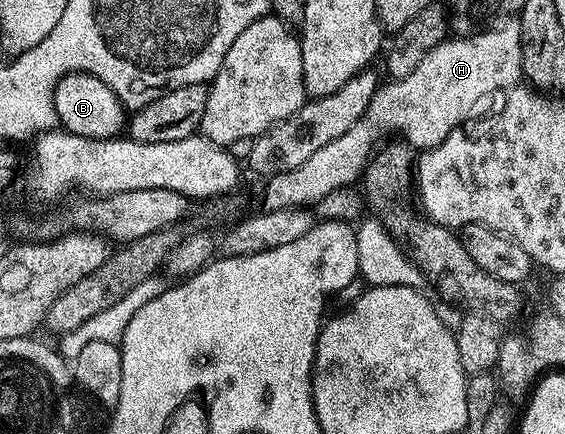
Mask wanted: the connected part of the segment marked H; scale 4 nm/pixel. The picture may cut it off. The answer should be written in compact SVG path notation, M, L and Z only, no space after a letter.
M504 21L495 29L478 31L475 35L445 38L443 43L420 57L410 77L385 82L385 87L384 84L377 86L364 116L350 125L342 137L330 141L330 145L322 145L310 161L302 161L302 165L289 171L275 172L276 183L270 184L264 195L263 210L310 209L322 201L326 193L348 187L355 179L357 182L363 176L374 148L389 133L402 137L413 149L436 147L446 141L448 134L461 126L460 122L471 113L479 99L495 91L511 89L521 82L519 29L519 22Z

